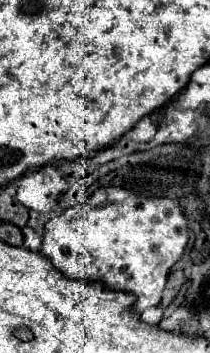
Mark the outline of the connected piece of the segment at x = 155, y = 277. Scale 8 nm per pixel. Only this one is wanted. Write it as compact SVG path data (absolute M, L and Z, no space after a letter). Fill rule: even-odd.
M105 187L97 189L87 205L69 207L49 219L39 253L69 279L99 281L111 291L135 295L133 311L143 313L159 305L167 275L181 257L187 239L187 221L177 201L139 197L127 189Z

